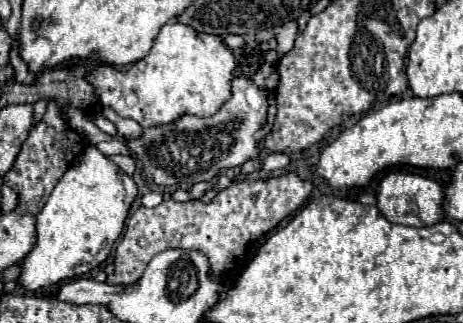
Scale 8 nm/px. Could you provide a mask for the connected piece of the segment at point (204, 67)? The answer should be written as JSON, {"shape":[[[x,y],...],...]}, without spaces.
{"shape":[[[170,22],[160,30],[150,54],[128,72],[98,66],[92,72],[92,82],[96,82],[96,94],[104,106],[148,128],[170,124],[182,114],[212,116],[230,98],[232,66],[236,66],[236,58],[220,42],[220,36],[200,36],[190,26]]]}

